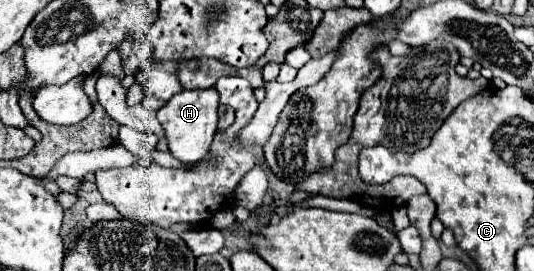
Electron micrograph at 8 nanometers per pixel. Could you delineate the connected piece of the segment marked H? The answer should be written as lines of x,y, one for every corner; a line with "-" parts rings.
215,88
207,90
183,90
175,94
165,106
159,110
159,122
163,126
169,152
181,162
197,162
201,160
211,146
211,140
217,132
217,108
219,94

